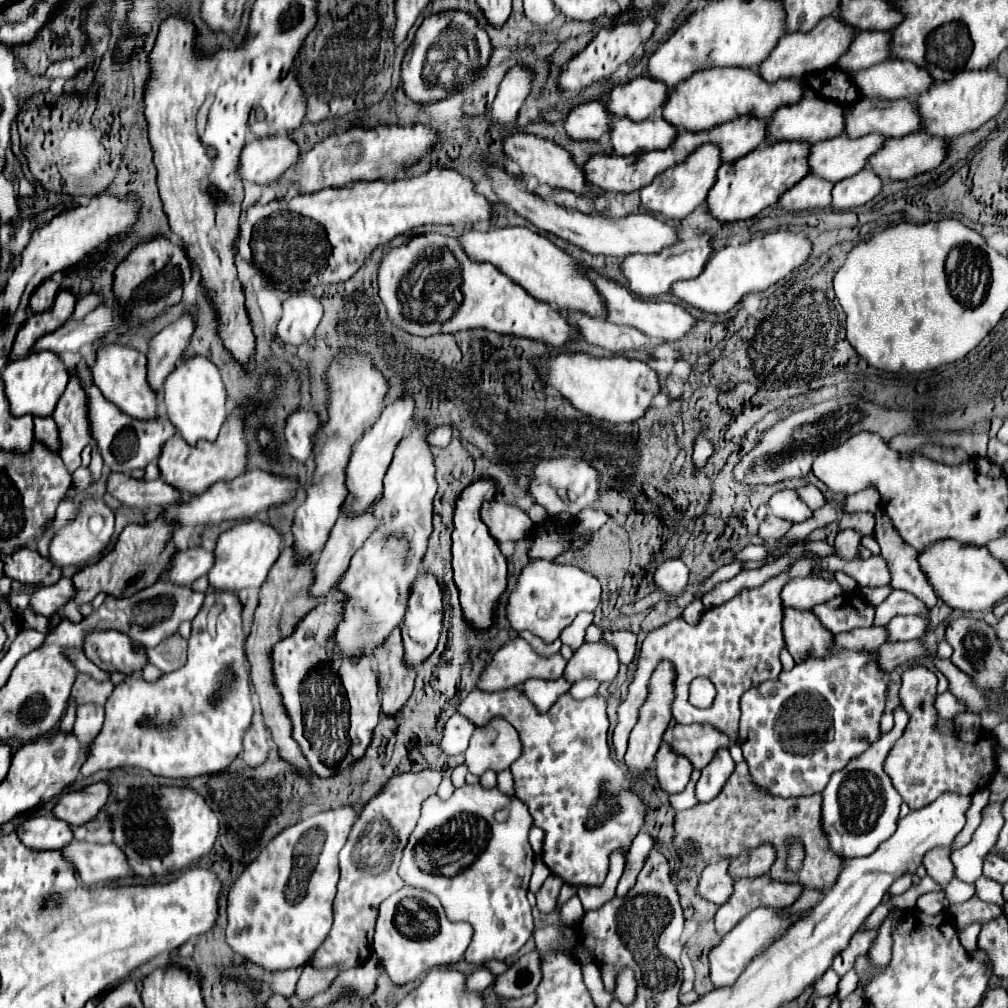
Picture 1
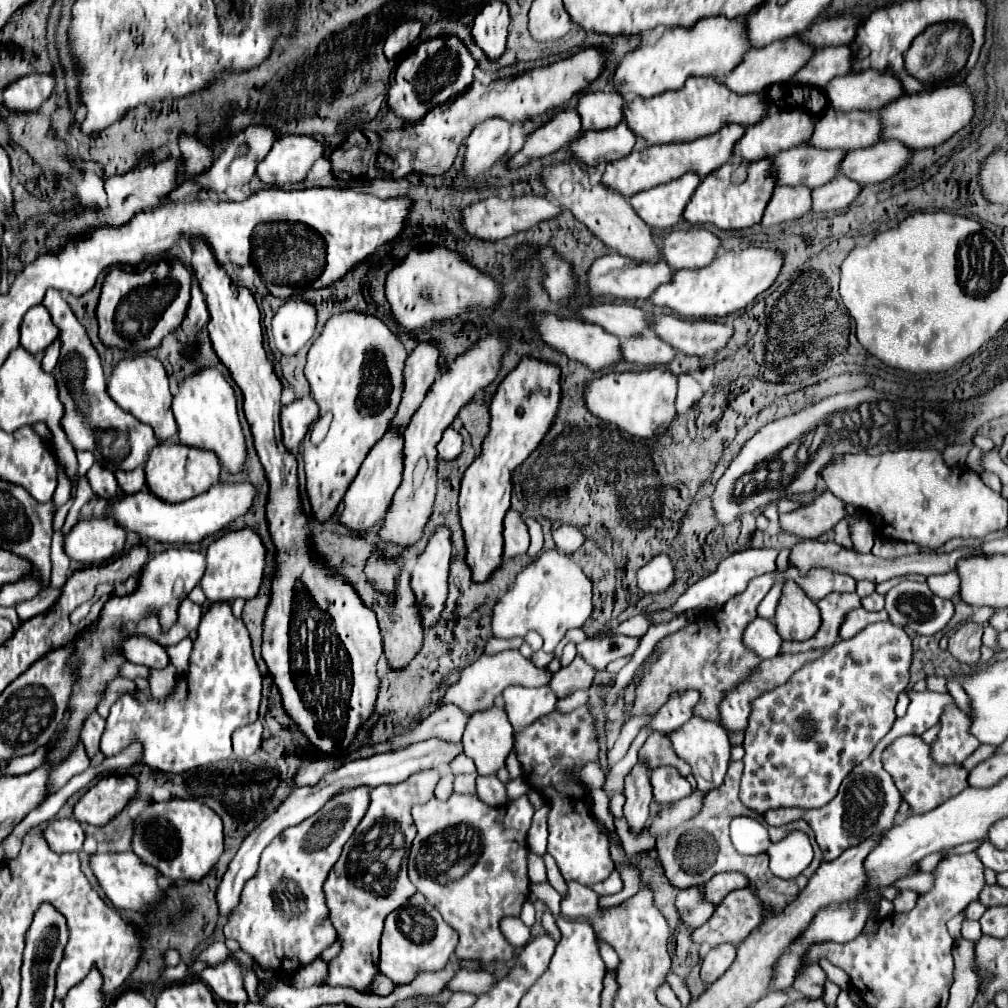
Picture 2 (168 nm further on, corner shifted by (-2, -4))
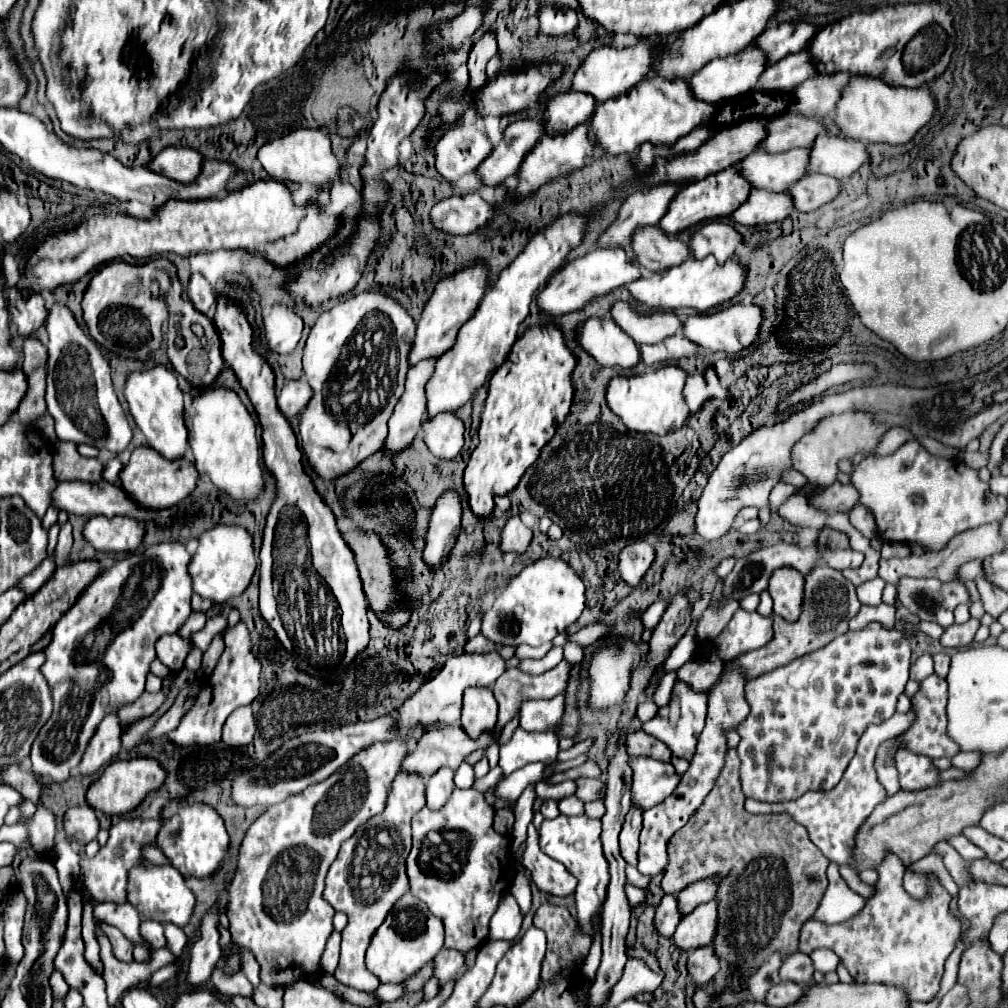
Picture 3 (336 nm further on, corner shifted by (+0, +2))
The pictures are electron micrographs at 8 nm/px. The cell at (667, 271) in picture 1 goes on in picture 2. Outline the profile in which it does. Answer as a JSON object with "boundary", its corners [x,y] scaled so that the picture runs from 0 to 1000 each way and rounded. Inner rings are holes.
{"boundary":[[[603,252],[593,256],[585,270],[583,270],[583,292],[585,294],[597,294],[597,292],[607,292],[613,296],[621,296],[621,298],[639,298],[645,296],[645,292],[649,292],[649,288],[653,288],[653,284],[657,284],[657,280],[665,280],[667,276],[667,268],[659,258],[649,258],[649,260],[629,260],[627,256],[621,256],[617,252]]]}

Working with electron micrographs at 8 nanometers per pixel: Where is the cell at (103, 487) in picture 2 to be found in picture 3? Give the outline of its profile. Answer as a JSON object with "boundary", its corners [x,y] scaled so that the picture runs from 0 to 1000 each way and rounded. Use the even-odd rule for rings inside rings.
{"boundary":[[[56,438],[52,454],[56,476],[97,478],[101,472],[103,460],[97,454],[79,452],[79,448],[75,448],[75,440],[71,438]]]}

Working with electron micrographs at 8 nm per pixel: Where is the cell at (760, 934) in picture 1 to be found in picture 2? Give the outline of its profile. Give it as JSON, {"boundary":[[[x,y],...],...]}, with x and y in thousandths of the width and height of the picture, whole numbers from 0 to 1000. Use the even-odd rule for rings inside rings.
{"boundary":[[[716,937],[710,940],[704,940],[702,946],[696,952],[696,960],[694,960],[694,968],[700,976],[710,974],[720,960],[724,960],[724,956],[730,950],[730,938],[728,937]]]}

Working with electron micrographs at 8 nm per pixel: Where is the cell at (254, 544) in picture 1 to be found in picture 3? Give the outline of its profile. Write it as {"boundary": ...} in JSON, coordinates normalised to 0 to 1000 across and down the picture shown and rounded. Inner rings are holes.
{"boundary":[[[220,520],[198,530],[196,546],[187,562],[192,589],[216,599],[232,591],[238,591],[246,583],[252,565],[254,565],[254,554],[250,544],[250,532],[246,530],[246,526],[238,522],[220,522]]]}

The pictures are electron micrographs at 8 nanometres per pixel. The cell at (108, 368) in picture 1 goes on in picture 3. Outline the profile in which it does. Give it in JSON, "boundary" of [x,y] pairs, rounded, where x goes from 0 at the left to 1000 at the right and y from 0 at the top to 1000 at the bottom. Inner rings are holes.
{"boundary":[[[153,363],[149,367],[131,371],[125,379],[123,393],[135,417],[135,423],[141,427],[141,431],[153,446],[157,446],[167,456],[185,452],[187,427],[183,421],[183,393],[177,385],[175,373],[169,367],[165,367],[163,363]]]}

